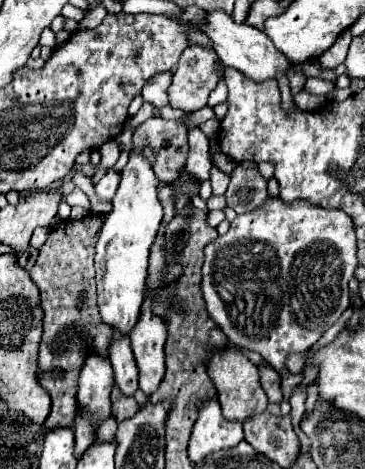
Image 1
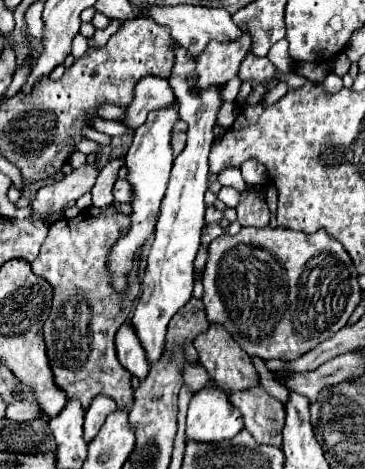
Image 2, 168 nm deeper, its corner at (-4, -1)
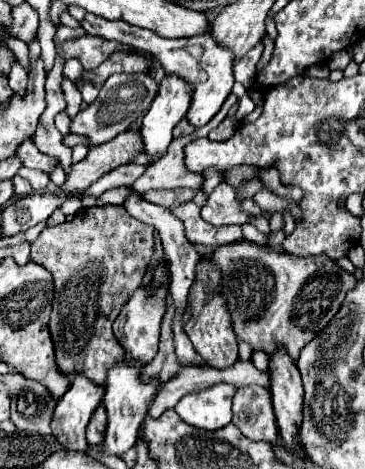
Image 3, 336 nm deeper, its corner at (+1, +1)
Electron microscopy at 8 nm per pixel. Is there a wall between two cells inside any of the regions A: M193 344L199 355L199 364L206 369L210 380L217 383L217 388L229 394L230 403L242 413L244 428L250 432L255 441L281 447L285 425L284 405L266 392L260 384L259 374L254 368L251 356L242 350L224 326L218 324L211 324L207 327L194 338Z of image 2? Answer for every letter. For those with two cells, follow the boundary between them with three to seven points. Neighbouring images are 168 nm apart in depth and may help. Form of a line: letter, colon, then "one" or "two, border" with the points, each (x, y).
A: two, border (259, 382), (244, 389), (229, 394)

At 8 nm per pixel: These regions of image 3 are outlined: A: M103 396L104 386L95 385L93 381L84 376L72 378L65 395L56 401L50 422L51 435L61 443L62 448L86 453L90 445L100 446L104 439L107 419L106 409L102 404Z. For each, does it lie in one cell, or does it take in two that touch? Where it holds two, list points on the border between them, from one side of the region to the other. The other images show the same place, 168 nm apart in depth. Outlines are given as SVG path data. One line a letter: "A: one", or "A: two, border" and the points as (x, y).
A: two, border (101, 404), (93, 411), (86, 424), (85, 438), (90, 444)

